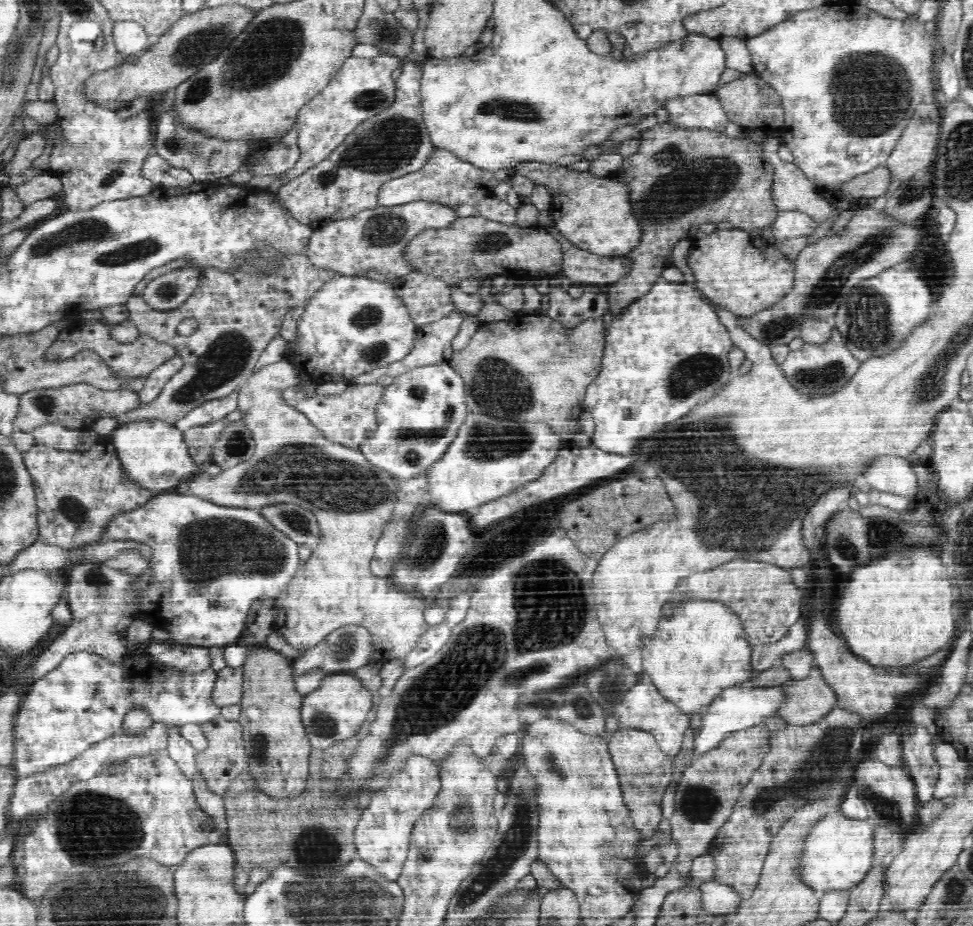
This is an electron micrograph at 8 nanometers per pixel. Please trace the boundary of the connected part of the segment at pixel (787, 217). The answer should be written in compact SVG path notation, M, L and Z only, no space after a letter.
M792 209L779 211L778 218L772 224L772 234L778 241L798 238L798 236L810 236L816 230L817 222L814 222L805 211Z

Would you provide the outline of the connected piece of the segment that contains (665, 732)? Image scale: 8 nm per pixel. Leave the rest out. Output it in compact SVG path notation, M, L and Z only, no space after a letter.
M644 677L626 691L614 711L619 718L619 728L640 729L650 733L658 741L660 750L672 757L678 754L684 734L690 726L689 715L684 714L673 702L666 700L653 683Z

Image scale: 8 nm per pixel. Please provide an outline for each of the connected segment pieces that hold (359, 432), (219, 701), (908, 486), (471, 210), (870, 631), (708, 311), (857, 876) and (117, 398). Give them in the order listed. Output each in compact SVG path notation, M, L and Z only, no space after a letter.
M349 384L342 394L338 396L314 396L305 399L294 406L302 412L312 424L319 428L323 436L331 442L359 449L364 440L368 440L374 434L376 428L376 404L382 398L384 386L374 384Z
M226 667L217 672L212 700L219 707L241 704L242 667Z
M878 456L868 464L863 480L880 492L919 496L916 474L910 464L900 456Z
M434 149L430 158L422 167L412 174L387 180L378 190L378 202L382 206L398 206L415 199L434 199L441 203L448 203L456 209L458 217L478 215L478 202L486 196L493 196L494 188L500 180L493 173L478 169L476 166L463 161L446 149Z
M934 550L890 552L882 560L852 570L852 580L837 606L834 628L856 657L886 671L906 674L903 668L910 669L911 664L932 656L956 637L950 586L946 566Z
M660 277L642 298L630 303L620 320L607 325L604 358L597 378L585 394L584 407L595 422L594 446L608 452L630 452L646 434L656 434L664 424L686 416L694 406L720 394L733 380L728 352L735 344L729 329L702 293L685 282L668 282Z
M828 811L823 816L806 840L802 866L796 862L796 870L802 870L804 882L816 890L819 898L829 891L850 890L860 885L875 864L872 823L846 818L842 812Z
M79 383L62 387L35 388L20 394L19 410L14 426L16 430L31 433L34 428L46 424L59 424L74 430L87 429L102 418L113 418L127 414L141 406L139 394L130 390L101 390L97 387Z

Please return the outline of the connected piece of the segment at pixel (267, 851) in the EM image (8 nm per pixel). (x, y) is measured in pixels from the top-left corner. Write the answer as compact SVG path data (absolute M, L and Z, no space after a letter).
M364 665L354 669L355 676L372 691L372 707L366 722L358 730L342 742L326 749L312 748L310 752L310 774L307 775L306 790L293 797L274 798L262 792L256 779L249 774L248 767L234 779L229 788L222 794L225 804L226 844L235 854L237 867L245 871L252 868L276 868L288 864L294 870L302 870L302 874L322 874L322 870L344 867L356 858L357 849L353 837L354 830L362 811L368 806L371 792L362 785L355 787L345 795L338 795L338 784L342 776L350 772L350 758L357 754L360 742L370 734L370 726L377 717L377 706L382 697L378 690L382 686L379 670Z

